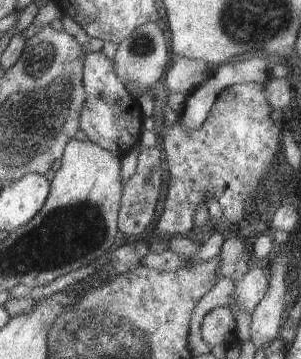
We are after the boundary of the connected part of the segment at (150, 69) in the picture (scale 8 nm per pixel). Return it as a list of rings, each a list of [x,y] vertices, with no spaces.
[[[152,22],[138,28],[118,45],[114,56],[116,73],[123,81],[132,81],[139,87],[152,87],[156,81],[166,75],[170,67],[170,47],[164,37],[164,31],[160,29],[158,22]]]

